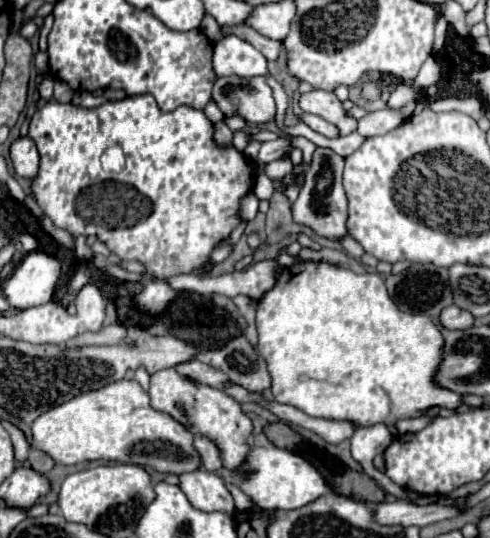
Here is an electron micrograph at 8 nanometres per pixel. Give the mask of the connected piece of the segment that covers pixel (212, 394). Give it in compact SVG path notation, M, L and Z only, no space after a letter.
M162 369L150 375L150 405L158 411L168 413L176 421L180 421L184 427L188 427L194 435L206 435L210 437L222 451L222 463L228 469L236 469L244 463L250 447L252 447L252 423L242 413L238 401L230 399L224 391L196 383L192 379L186 379L184 375L178 375L174 369Z

